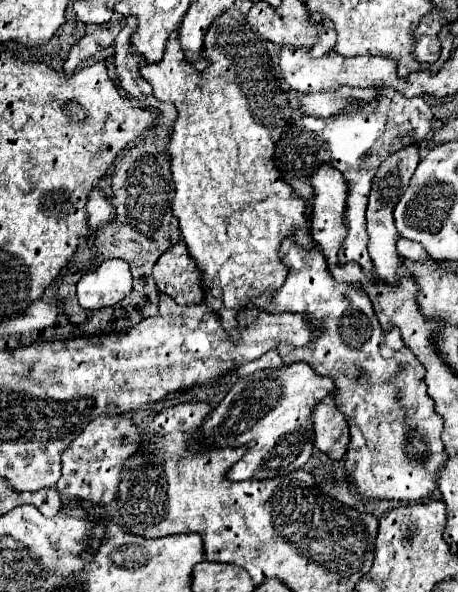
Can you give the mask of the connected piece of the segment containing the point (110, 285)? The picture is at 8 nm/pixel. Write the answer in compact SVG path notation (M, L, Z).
M105 260L97 270L87 272L77 282L77 300L87 310L111 306L132 290L132 274L127 262Z

